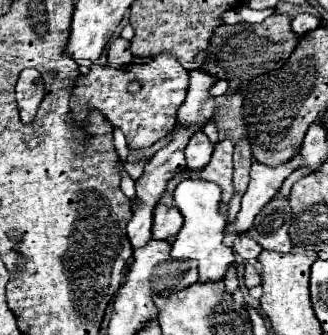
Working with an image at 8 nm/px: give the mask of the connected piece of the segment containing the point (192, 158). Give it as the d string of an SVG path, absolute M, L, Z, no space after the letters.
M201 131L201 133L195 133L191 137L191 143L187 145L185 149L185 159L187 159L187 169L203 169L209 161L211 161L211 155L213 155L213 143L207 139L207 135Z

